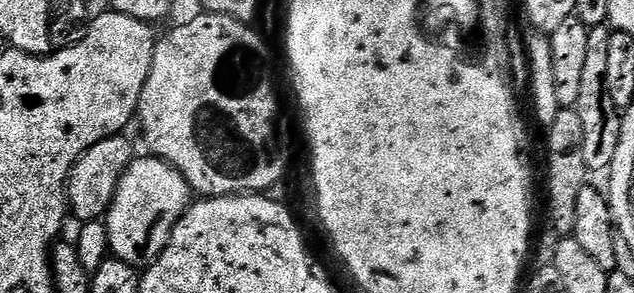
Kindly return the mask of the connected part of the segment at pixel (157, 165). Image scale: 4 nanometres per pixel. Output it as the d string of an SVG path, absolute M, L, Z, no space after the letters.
M150 153L144 156L144 159L132 158L131 164L125 169L117 185L117 191L105 216L111 255L136 269L146 269L157 261L157 257L161 257L161 253L171 240L177 221L193 202L192 189L176 167L169 166L164 159L156 159Z

